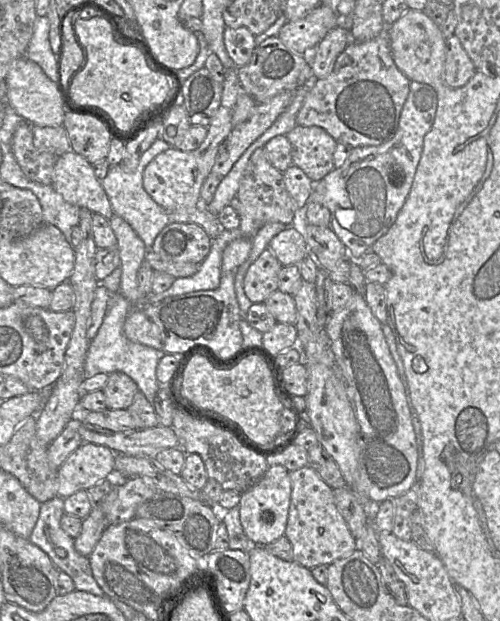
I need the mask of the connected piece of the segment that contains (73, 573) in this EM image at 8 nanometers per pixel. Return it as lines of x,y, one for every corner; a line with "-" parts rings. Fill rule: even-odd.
55,496
42,503
38,520
28,539
49,555
59,571
65,572
72,578
76,590
85,591
96,596
105,596
93,577
88,557
82,556
76,551
74,538
61,528
60,520
64,514
64,499
62,497

